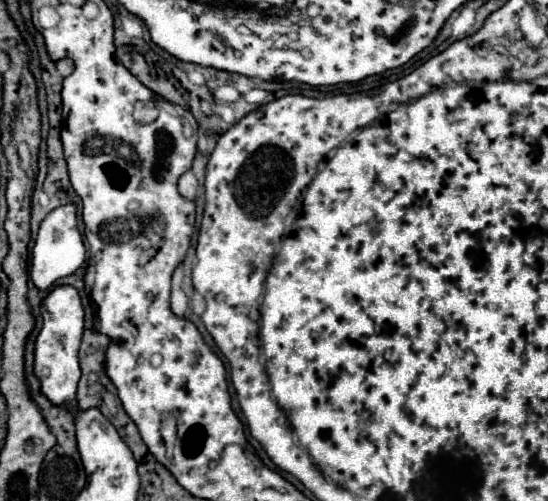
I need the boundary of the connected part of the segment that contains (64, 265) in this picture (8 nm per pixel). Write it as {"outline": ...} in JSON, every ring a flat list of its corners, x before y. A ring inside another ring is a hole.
{"outline":[[60,206,52,210,44,222,40,224,36,244,32,250,32,270,30,278,40,290,50,290,56,280,74,274,86,260,86,248,82,244,82,236,78,232,78,222,76,222,76,206],[73,240,73,246,70,242]]}

